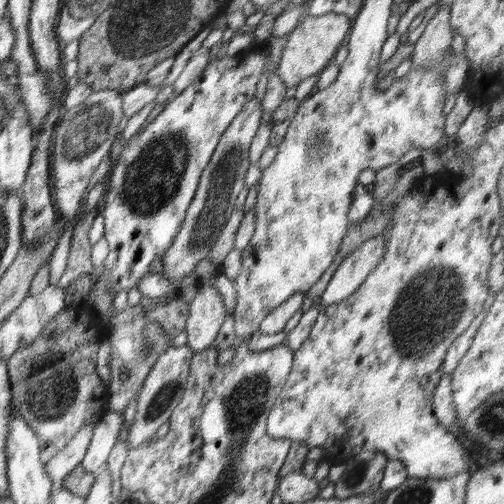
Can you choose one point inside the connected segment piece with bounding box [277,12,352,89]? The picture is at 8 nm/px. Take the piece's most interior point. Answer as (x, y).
(312, 45)

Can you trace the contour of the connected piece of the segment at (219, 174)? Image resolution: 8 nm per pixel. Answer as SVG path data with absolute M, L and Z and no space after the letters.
M254 96L254 99L248 100L248 104L244 105L244 109L222 133L209 164L202 171L195 195L186 212L186 218L180 226L180 232L163 254L162 260L158 262L159 266L156 268L158 273L163 274L171 282L181 282L184 276L194 272L194 268L201 260L208 258L220 232L235 212L236 197L245 186L245 174L251 166L249 162L250 146L254 135L261 126L260 119L263 113L262 100L258 100Z

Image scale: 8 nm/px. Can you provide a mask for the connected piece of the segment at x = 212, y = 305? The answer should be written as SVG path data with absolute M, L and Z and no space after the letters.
M199 285L197 295L189 304L189 317L185 322L186 344L195 353L210 348L226 314L218 290L212 285Z

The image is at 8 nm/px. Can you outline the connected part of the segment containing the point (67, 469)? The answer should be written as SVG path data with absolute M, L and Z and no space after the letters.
M88 423L82 427L61 451L45 462L44 468L54 484L62 484L66 474L70 475L71 470L82 462L95 425Z

